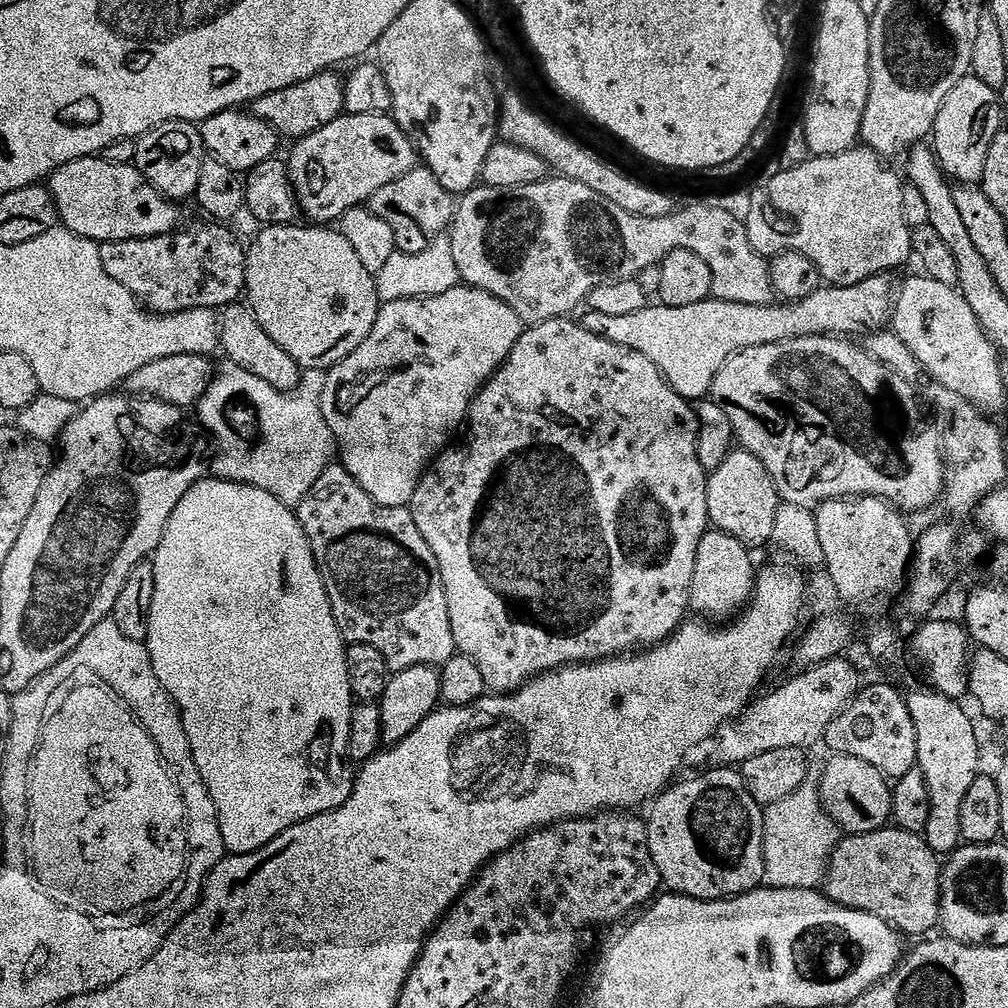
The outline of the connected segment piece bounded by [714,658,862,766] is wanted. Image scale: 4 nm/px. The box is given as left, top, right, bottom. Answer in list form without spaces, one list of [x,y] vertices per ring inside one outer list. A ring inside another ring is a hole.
[[[848,658],[827,660],[801,671],[801,676],[786,681],[769,696],[761,695],[735,720],[723,724],[714,737],[717,761],[724,766],[743,766],[754,754],[766,754],[766,750],[808,750],[811,744],[819,745],[830,722],[847,710],[862,687],[859,670],[844,659]]]

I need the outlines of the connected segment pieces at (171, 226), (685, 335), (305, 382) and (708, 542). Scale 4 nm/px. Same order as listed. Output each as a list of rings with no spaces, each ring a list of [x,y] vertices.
[[[99,155],[87,156],[53,172],[46,181],[46,187],[52,192],[54,202],[58,206],[60,224],[82,238],[95,240],[99,245],[106,244],[110,240],[141,240],[165,236],[168,232],[177,231],[181,223],[180,212],[176,209],[179,207],[165,198],[141,174],[135,164],[115,164],[106,162]]]
[[[887,275],[871,276],[857,284],[845,288],[839,286],[821,286],[810,298],[791,302],[770,303],[766,306],[746,306],[742,302],[722,302],[709,298],[694,302],[694,306],[649,306],[634,310],[634,314],[598,314],[585,311],[582,323],[586,330],[599,336],[605,336],[610,342],[626,345],[630,350],[638,350],[645,358],[650,358],[654,366],[668,379],[668,384],[683,400],[699,402],[711,393],[714,378],[726,366],[731,356],[754,346],[766,346],[783,340],[797,340],[803,336],[827,336],[839,334],[844,338],[860,338],[865,334],[885,331],[891,325],[894,311],[894,284]]]
[[[229,363],[215,373],[212,384],[198,405],[199,423],[204,425],[214,445],[214,472],[221,480],[232,484],[249,484],[251,488],[266,490],[278,502],[298,506],[306,494],[322,478],[327,468],[332,467],[338,456],[336,439],[322,414],[322,394],[326,386],[326,372],[322,368],[307,369],[301,375],[300,383],[291,392],[274,390],[262,378],[254,378],[250,370],[242,370]]]
[[[709,530],[705,532],[702,542],[698,542],[698,558],[694,562],[694,578],[692,579],[692,594],[690,604],[696,608],[701,617],[716,618],[712,616],[728,616],[732,618],[737,615],[752,599],[756,590],[757,565],[752,565],[753,553],[738,538],[730,538],[730,534]]]

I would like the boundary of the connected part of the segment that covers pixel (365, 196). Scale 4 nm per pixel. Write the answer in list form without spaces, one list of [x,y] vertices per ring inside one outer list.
[[[388,114],[339,116],[330,126],[314,130],[314,134],[295,141],[291,147],[292,157],[287,157],[286,163],[303,215],[320,226],[338,222],[350,209],[367,205],[382,186],[390,186],[390,182],[418,167],[412,139]]]

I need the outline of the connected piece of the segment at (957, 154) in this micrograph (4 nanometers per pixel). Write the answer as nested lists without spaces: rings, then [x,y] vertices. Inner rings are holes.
[[[971,74],[962,78],[962,82],[958,82],[950,94],[946,94],[946,102],[942,102],[942,110],[938,110],[938,118],[930,137],[931,147],[936,149],[945,177],[960,184],[979,185],[982,170],[986,170],[986,154],[990,154],[990,142],[994,142],[1002,130],[1000,95],[997,89],[986,86],[986,82],[978,82],[978,78]]]

